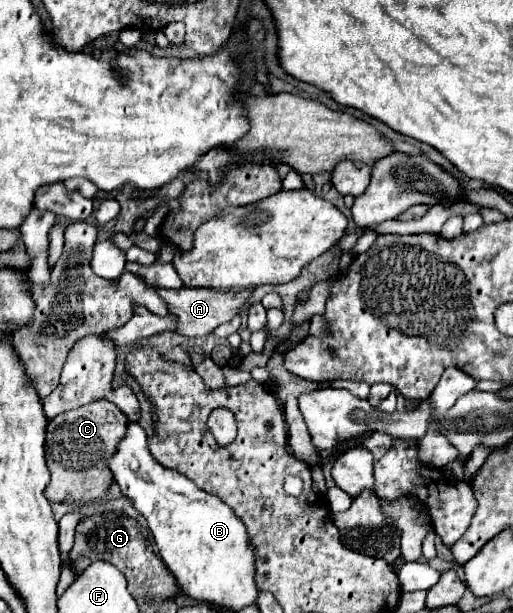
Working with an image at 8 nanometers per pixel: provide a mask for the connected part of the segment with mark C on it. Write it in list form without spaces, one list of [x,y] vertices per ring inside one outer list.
[[[93,400],[81,408],[63,412],[49,420],[47,424],[47,440],[45,440],[45,460],[47,468],[51,472],[51,482],[45,488],[45,498],[49,502],[65,502],[65,500],[81,500],[91,502],[105,498],[111,488],[111,470],[107,468],[107,460],[115,454],[115,448],[119,446],[119,440],[123,440],[123,434],[127,432],[127,418],[125,414],[109,400]]]

